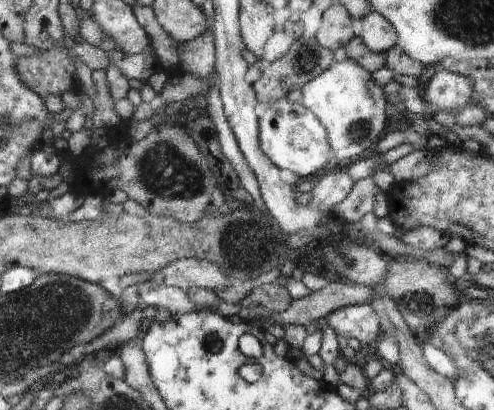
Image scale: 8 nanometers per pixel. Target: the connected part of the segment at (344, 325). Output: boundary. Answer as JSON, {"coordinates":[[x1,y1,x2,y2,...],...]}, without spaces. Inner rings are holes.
{"coordinates":[[369,304,341,307,329,313,318,325,329,326,336,335,353,337,361,344,373,343,383,333,379,315]]}

